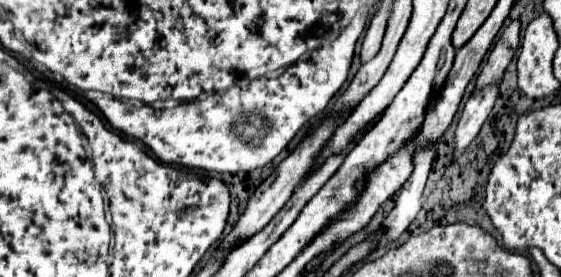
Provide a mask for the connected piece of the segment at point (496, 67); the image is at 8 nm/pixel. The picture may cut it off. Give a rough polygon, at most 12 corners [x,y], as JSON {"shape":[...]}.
{"shape":[[511,21],[489,53],[477,87],[501,81],[517,53],[521,21]]}

